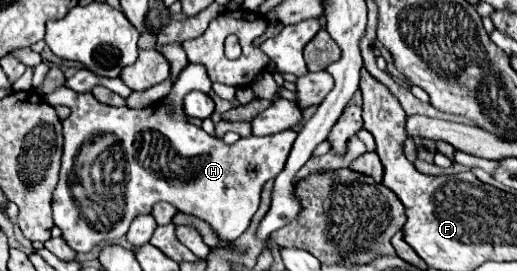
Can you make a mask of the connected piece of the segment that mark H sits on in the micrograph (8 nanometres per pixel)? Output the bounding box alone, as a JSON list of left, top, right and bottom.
[46,64,296,252]

